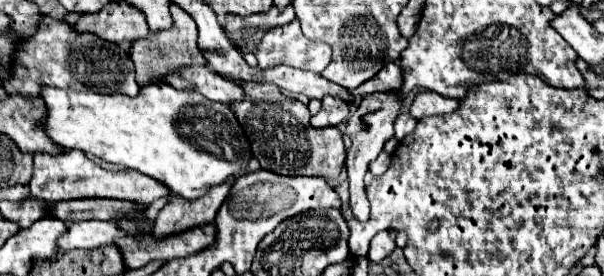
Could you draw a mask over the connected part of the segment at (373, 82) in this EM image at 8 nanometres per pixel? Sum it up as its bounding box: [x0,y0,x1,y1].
[350,63,402,97]

